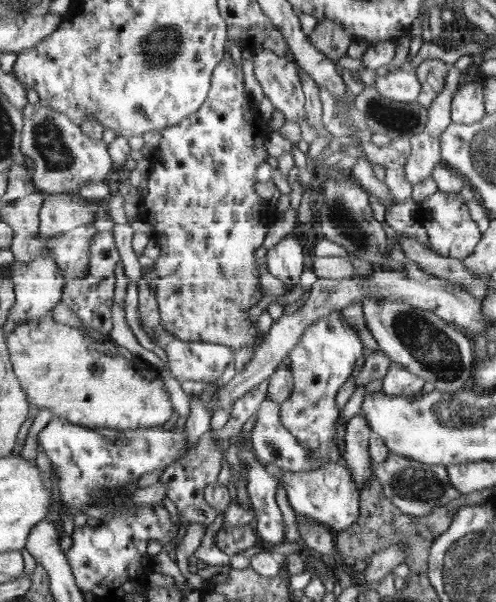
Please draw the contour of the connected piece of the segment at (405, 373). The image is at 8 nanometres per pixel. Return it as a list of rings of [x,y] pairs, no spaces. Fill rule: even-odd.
[[[393,362],[383,379],[382,390],[387,395],[419,395],[425,387],[425,378],[409,371],[401,363]]]

